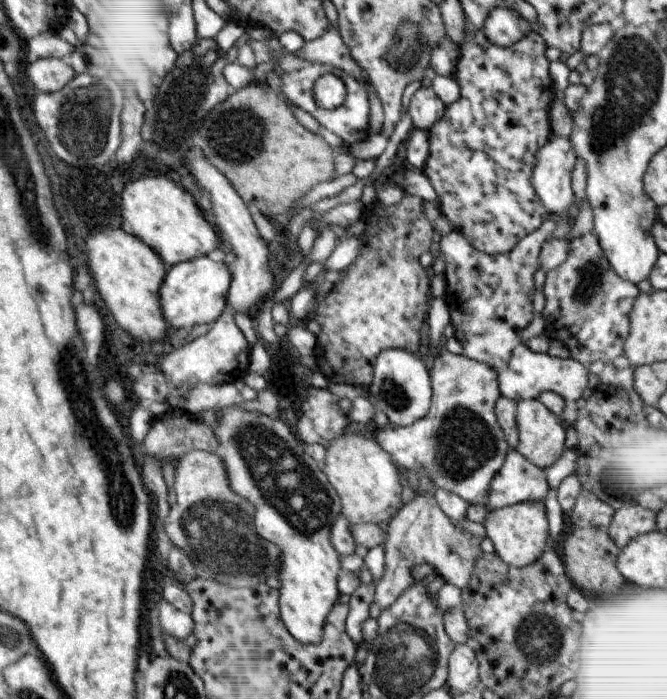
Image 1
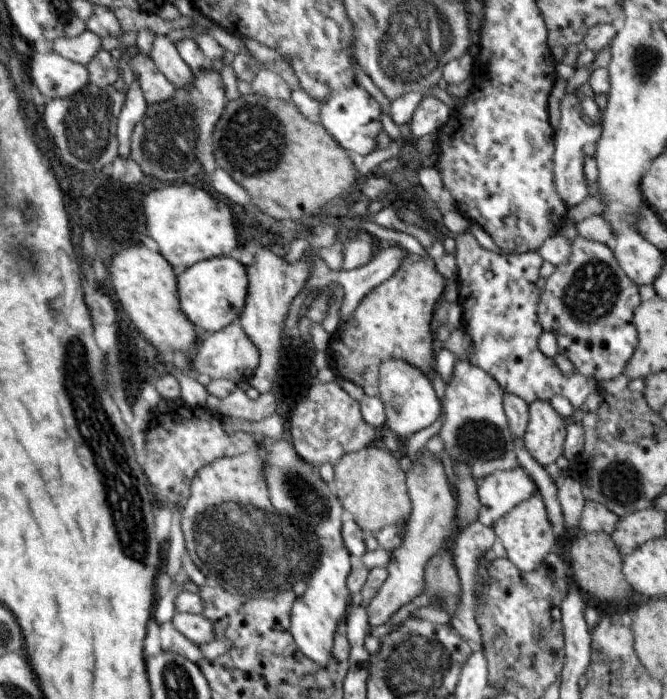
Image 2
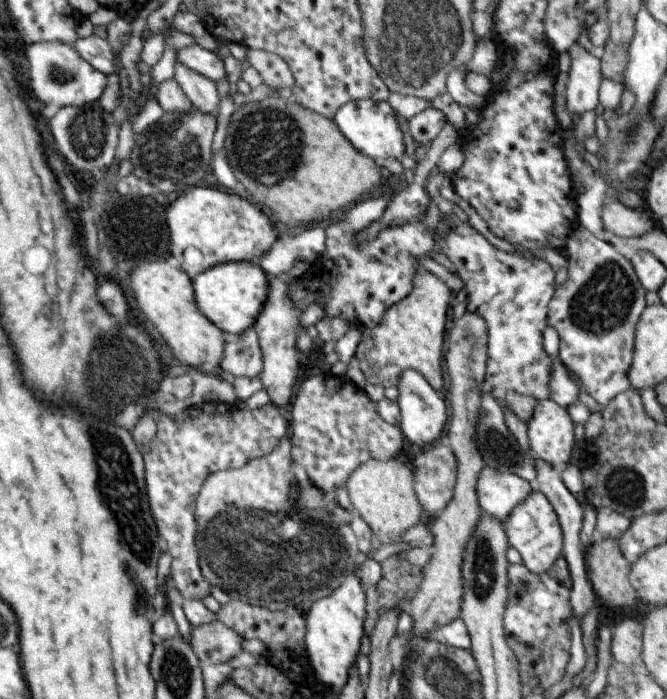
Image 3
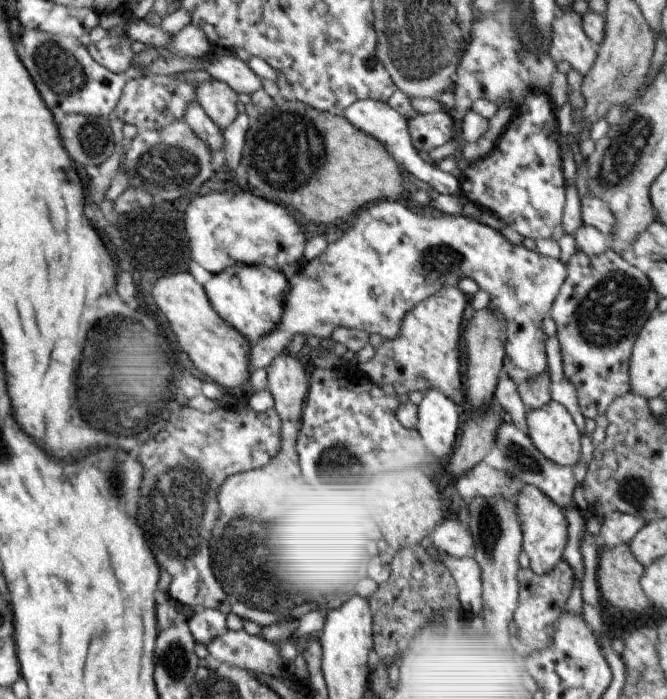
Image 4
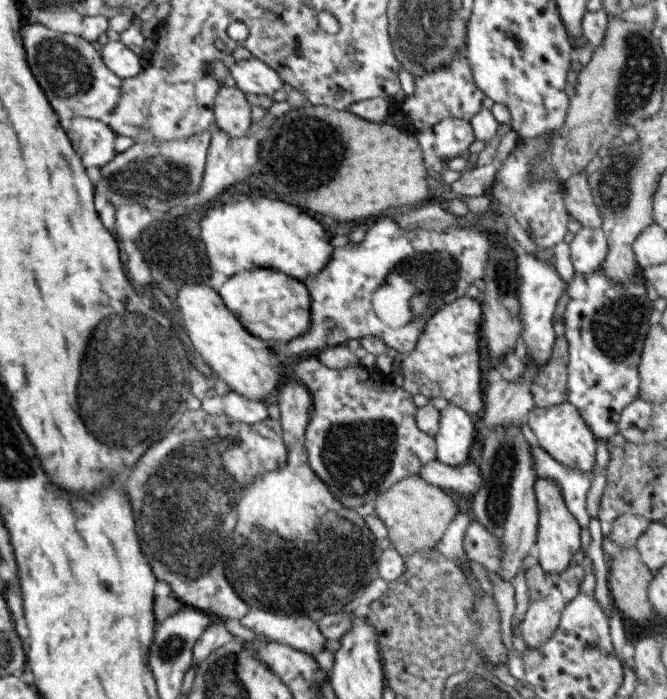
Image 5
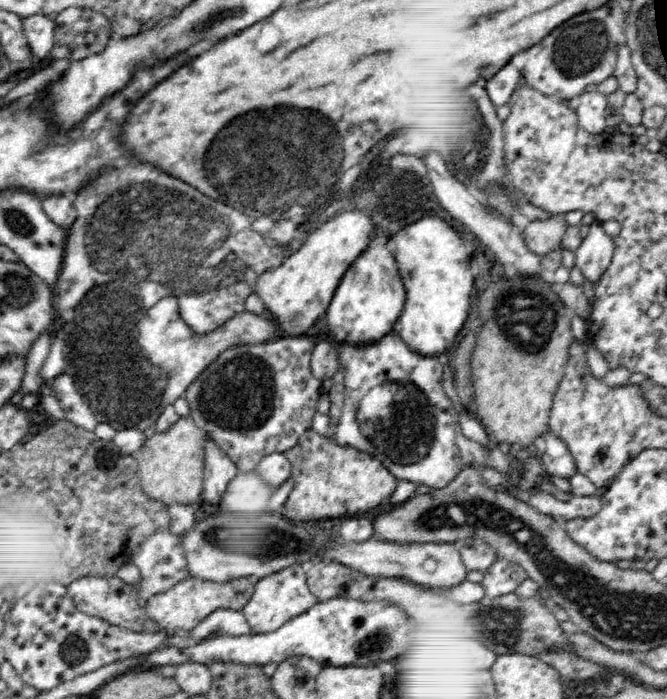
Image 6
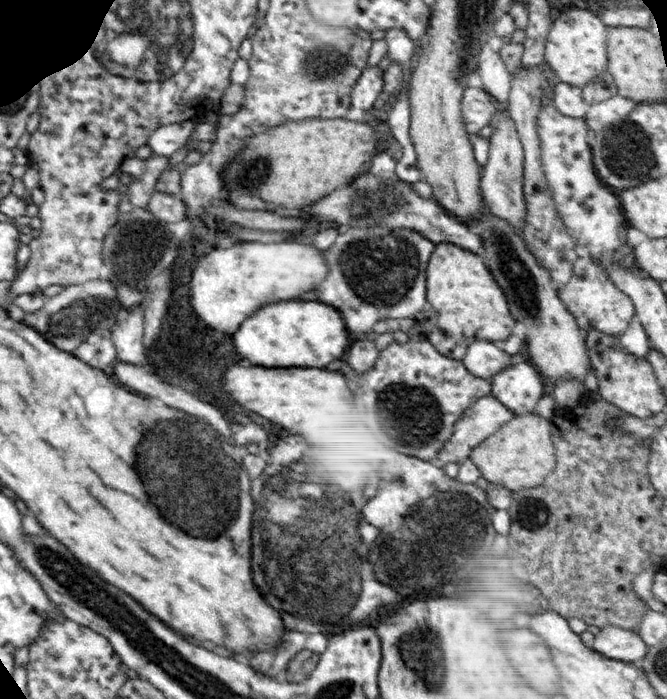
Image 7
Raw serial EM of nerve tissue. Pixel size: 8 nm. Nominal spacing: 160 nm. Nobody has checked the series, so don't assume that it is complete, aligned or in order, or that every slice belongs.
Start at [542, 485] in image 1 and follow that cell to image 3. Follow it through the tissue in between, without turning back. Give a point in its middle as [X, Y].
[499, 492]

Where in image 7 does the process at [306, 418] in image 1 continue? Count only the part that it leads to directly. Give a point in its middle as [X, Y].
[411, 400]

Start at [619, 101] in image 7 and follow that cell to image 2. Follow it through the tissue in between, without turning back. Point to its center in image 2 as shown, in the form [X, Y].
[640, 118]

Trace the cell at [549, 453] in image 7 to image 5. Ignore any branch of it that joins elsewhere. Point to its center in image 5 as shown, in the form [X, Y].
[416, 514]

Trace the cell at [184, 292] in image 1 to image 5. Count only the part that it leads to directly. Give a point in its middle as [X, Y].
[273, 306]

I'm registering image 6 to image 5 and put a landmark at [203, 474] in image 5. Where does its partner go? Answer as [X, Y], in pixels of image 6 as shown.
[193, 236]

